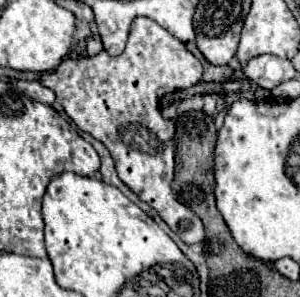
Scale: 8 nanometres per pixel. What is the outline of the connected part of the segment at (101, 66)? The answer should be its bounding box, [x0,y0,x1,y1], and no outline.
[41,16,205,244]

